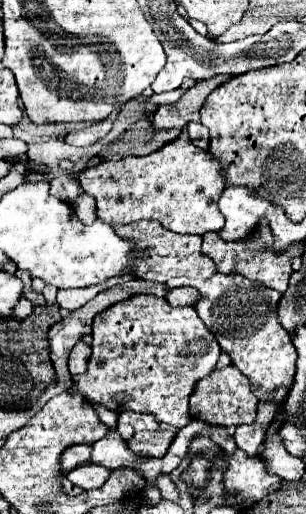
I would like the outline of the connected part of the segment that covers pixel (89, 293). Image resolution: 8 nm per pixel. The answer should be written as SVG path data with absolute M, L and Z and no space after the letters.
M124 274L118 277L108 279L102 284L89 286L89 288L73 288L73 290L59 290L57 292L57 302L65 310L77 310L83 304L87 304L91 298L95 298L99 292L107 290L117 284L135 280L137 277L133 274Z

